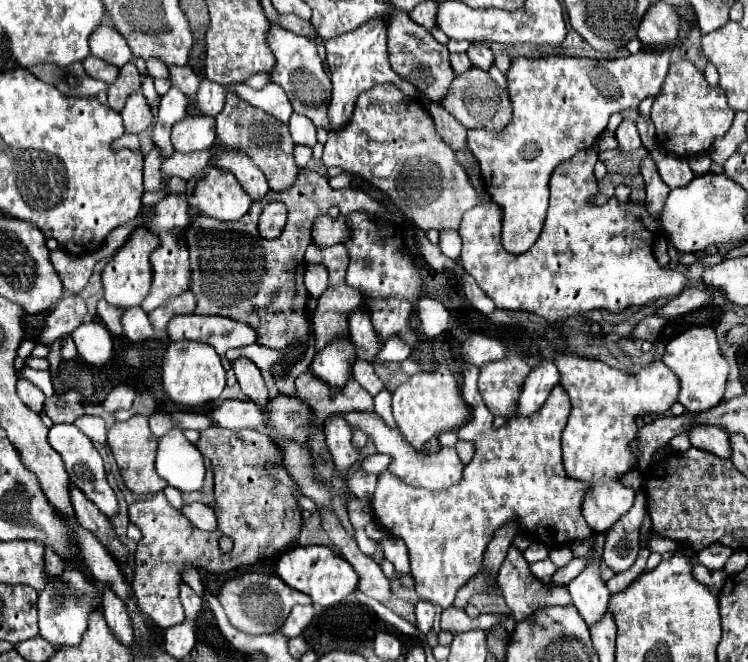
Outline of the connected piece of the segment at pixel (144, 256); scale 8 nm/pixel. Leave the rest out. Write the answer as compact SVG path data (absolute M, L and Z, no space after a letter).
M136 228L130 236L130 240L116 252L116 256L110 258L110 262L102 270L102 284L104 284L104 298L122 308L140 306L144 296L148 294L150 280L152 280L152 266L150 266L150 252L156 248L156 236L152 232L144 232L142 228Z

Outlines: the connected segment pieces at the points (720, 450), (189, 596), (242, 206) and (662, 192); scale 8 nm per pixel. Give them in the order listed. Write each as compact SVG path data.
M692 428L688 436L692 446L712 452L722 460L732 460L732 446L730 446L728 434L720 432L720 428Z
M188 584L180 586L180 600L182 600L182 606L186 610L186 618L196 620L200 610L202 610L202 600L194 594L194 590Z
M206 166L188 180L186 198L190 208L218 220L240 220L252 204L236 176L216 166Z
M644 158L640 162L640 174L646 182L646 202L644 206L648 208L650 216L654 220L660 220L660 214L662 214L662 208L664 208L664 202L666 202L666 196L670 192L670 188L662 182L654 162L650 158Z

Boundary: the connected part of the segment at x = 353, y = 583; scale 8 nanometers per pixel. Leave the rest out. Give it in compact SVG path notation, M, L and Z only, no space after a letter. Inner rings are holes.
M298 546L282 554L276 562L276 574L290 588L308 594L312 602L320 606L340 604L348 594L356 592L358 588L358 574L354 572L354 568L340 554L334 554L328 546Z

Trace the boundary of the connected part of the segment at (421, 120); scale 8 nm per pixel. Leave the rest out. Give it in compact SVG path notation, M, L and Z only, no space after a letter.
M382 84L358 96L348 128L328 134L322 164L326 168L340 166L346 172L360 174L386 192L404 216L422 230L458 230L466 210L482 204L484 198L490 200L486 190L476 190L470 184L468 174L454 160L452 148L434 130L430 114L394 84Z

